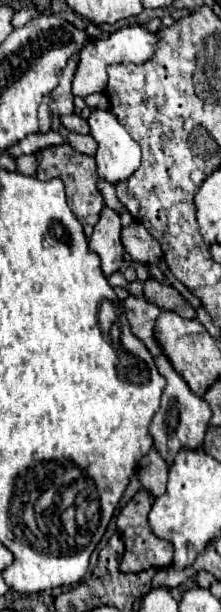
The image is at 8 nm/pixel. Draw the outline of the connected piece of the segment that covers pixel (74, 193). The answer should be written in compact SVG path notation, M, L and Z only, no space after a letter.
M67 142L59 144L59 146L47 146L35 152L37 158L37 178L45 180L47 176L61 176L61 180L65 182L65 194L67 194L67 204L73 210L75 218L81 222L85 236L89 238L93 232L93 226L99 222L99 214L105 208L103 196L97 188L99 182L99 174L97 174L97 166L95 166L95 158L75 152Z

